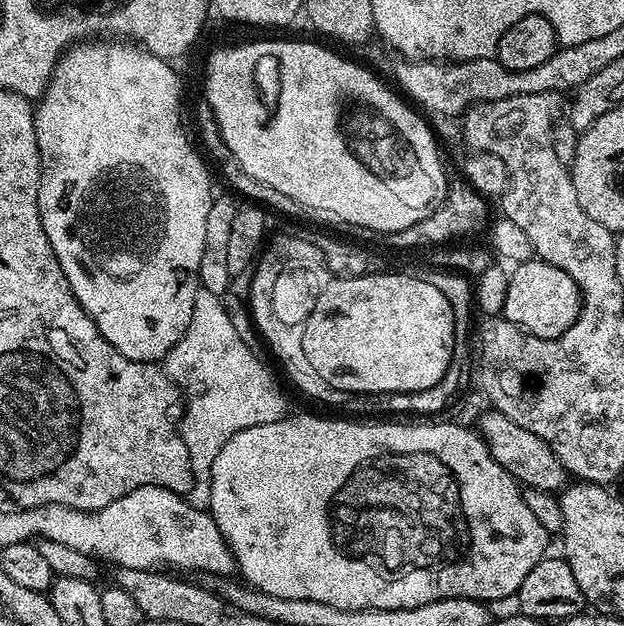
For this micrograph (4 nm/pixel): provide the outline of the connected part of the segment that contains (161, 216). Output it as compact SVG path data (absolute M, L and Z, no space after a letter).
M91 38L86 42L72 43L71 47L55 63L55 71L47 89L35 108L35 133L39 147L39 213L49 246L69 278L69 286L77 302L93 318L97 330L125 358L137 362L159 362L166 357L167 351L183 337L193 316L195 295L201 290L199 267L205 254L205 217L209 215L209 206L213 199L211 176L203 165L204 157L195 153L193 145L187 141L187 132L183 129L183 120L179 117L179 103L183 100L183 84L168 61L154 56L153 53L139 47L134 42L124 42L115 38Z

